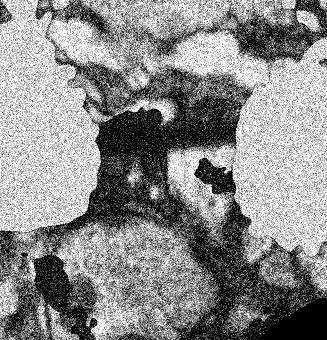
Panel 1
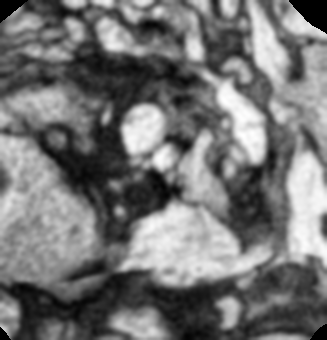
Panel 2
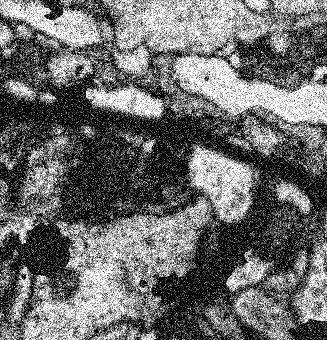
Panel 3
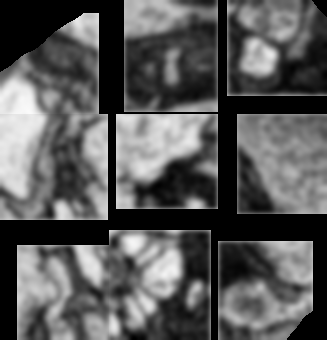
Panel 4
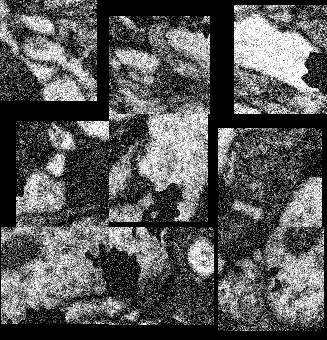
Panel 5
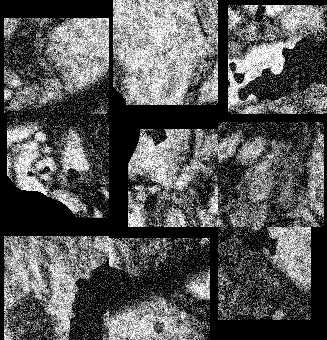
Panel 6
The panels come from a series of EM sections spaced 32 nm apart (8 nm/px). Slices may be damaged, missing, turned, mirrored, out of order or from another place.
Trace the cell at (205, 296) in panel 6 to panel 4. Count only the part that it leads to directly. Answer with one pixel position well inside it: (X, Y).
(258, 58)

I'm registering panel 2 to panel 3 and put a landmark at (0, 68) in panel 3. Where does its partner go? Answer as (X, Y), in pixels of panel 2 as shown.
(203, 24)

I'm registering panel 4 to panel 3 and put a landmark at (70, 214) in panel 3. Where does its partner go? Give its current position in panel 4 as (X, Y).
(265, 269)

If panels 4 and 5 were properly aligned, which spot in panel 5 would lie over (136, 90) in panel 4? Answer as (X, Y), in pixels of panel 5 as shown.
(255, 168)

